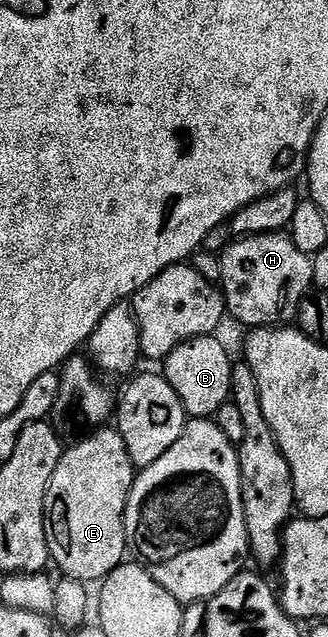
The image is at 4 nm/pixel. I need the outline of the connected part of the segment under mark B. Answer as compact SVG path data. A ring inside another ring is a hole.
M217 335L201 336L195 340L186 340L164 362L166 381L176 390L176 398L184 406L187 417L217 417L220 406L224 406L232 396L230 390L230 369L232 359L226 353L224 345Z

